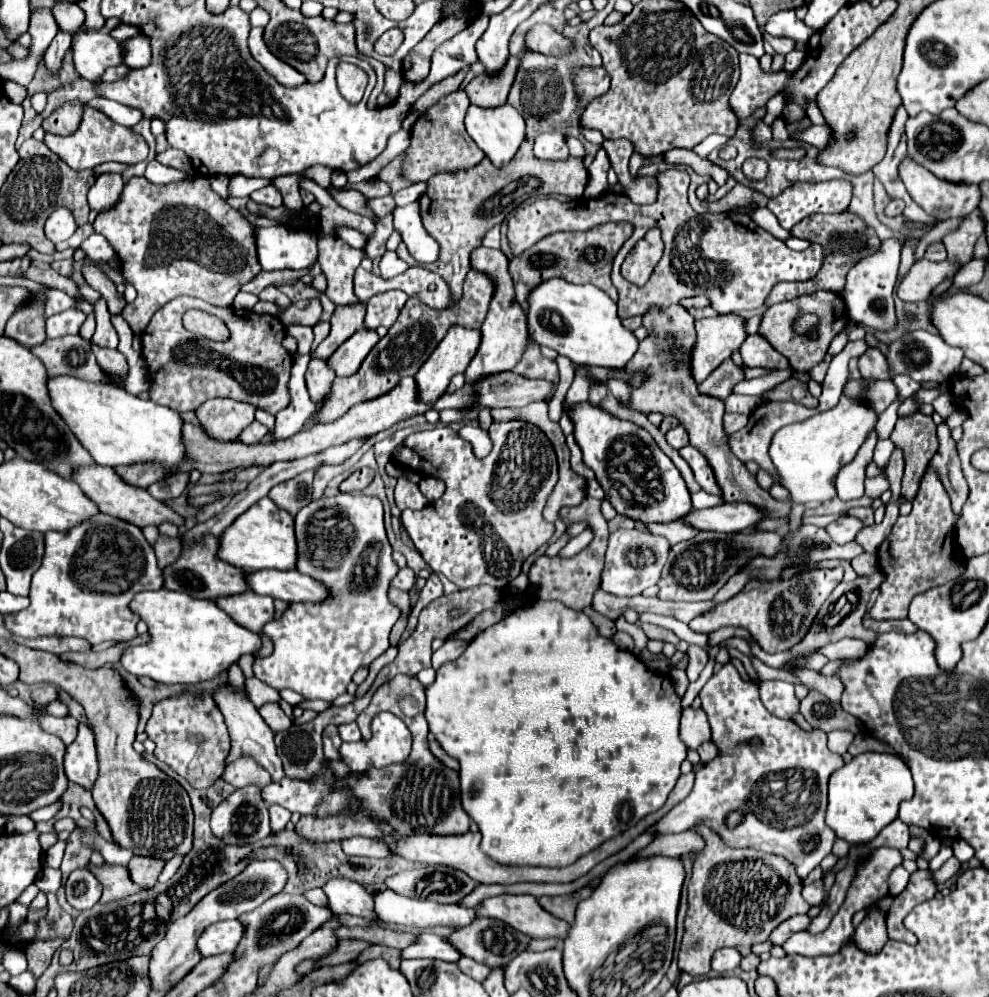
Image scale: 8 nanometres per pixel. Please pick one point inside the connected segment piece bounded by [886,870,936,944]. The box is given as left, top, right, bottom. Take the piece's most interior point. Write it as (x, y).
(920, 888)

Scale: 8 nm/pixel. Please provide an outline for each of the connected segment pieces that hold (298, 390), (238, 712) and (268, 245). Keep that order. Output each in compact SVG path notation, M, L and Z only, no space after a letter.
M294 356L294 366L292 366L292 376L290 376L290 396L292 402L288 408L280 410L276 414L276 426L270 432L274 440L286 440L298 434L308 420L308 416L314 412L314 404L310 400L310 394L304 384L304 372L310 362L310 356Z
M222 684L216 692L214 692L214 700L220 708L220 712L224 714L224 720L226 720L226 726L230 730L230 738L232 738L232 752L226 760L232 762L244 754L256 758L264 770L268 770L268 774L272 776L272 782L280 782L282 776L284 776L284 770L282 770L282 762L280 762L280 756L276 754L276 746L274 746L274 732L268 728L268 724L262 720L262 716L258 714L256 706L242 694L238 692L234 686L230 684Z
M292 226L256 228L258 260L264 270L304 270L318 258L318 236L312 230L296 230Z

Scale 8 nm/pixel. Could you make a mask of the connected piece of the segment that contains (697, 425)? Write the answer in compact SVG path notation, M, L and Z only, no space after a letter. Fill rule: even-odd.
M680 304L658 310L652 308L648 314L642 316L644 326L650 330L650 336L640 342L638 352L634 354L634 362L628 364L628 370L640 370L644 368L648 372L644 384L636 390L632 390L632 400L630 408L650 414L650 412L660 412L664 416L676 416L682 426L690 434L690 444L698 448L710 466L714 468L716 480L724 492L726 502L748 502L762 510L764 518L788 518L792 504L774 500L766 490L762 490L756 482L756 474L750 474L748 468L728 450L728 434L724 432L722 426L722 416L724 416L724 402L718 398L702 396L698 392L698 386L690 374L690 352L692 344L696 342L696 330L694 330L694 318L688 314L686 308Z

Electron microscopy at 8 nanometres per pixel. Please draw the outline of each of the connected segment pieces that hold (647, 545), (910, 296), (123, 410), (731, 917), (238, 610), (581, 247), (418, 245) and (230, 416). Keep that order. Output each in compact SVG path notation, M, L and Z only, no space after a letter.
M636 528L612 532L602 572L602 590L620 598L632 598L642 594L648 586L654 586L660 580L660 570L668 560L668 552L670 552L670 542L664 536L652 536Z
M918 260L914 266L906 272L902 282L898 284L896 296L902 302L920 302L928 300L932 290L944 280L958 272L958 264L944 260L944 262L930 262L930 260Z
M48 376L46 386L52 408L60 414L72 434L76 434L96 464L116 468L120 464L158 460L166 470L172 470L182 460L182 418L176 410L132 396L124 388L84 382L72 376Z
M694 826L692 830L696 830L704 838L706 846L698 850L694 858L692 878L688 884L688 909L678 966L690 976L702 978L712 972L710 960L718 948L736 948L742 956L748 956L752 952L752 946L766 942L768 934L772 934L772 930L780 926L780 922L796 914L806 914L808 902L802 898L802 880L796 874L796 868L786 858L752 848L730 848L714 830L708 830L708 826Z
M234 594L230 598L216 598L214 600L226 614L234 618L240 626L262 632L262 626L274 618L274 600L268 596L250 594Z
M604 224L604 226L596 226L592 230L586 230L586 232L556 232L556 234L546 236L544 240L540 240L536 246L526 250L524 254L512 258L510 276L514 280L516 300L520 302L522 310L528 312L528 290L532 290L532 286L538 286L540 282L554 278L554 276L564 278L566 282L572 282L572 284L588 282L588 284L602 288L604 292L612 290L612 300L618 300L618 292L610 280L610 266L612 266L614 256L620 250L620 246L630 236L628 224L624 224L624 226L626 226L626 232L618 234L618 240L616 240L614 224L612 224L612 228L608 224Z
M412 202L404 208L394 208L394 230L400 232L410 254L418 262L436 262L440 254L438 242L426 232L418 214L418 202Z
M210 398L196 408L200 426L210 438L236 440L240 432L254 422L256 408L250 402L236 402L230 398Z

